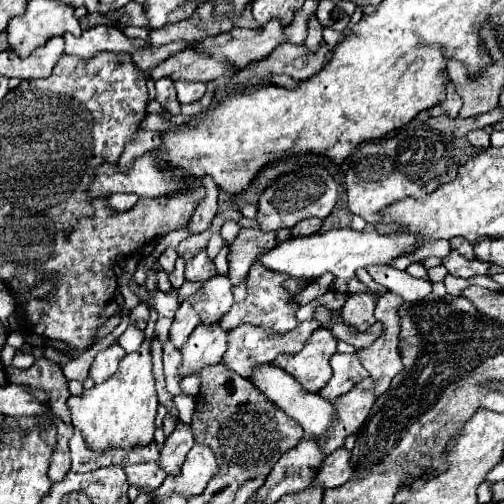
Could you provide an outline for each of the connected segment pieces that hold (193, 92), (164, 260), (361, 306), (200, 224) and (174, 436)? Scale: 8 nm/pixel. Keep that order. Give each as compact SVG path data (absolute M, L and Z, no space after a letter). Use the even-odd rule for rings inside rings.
M174 82L174 84L176 84L176 92L178 92L178 102L182 102L182 104L196 102L206 92L206 84L202 84L202 82Z
M166 248L166 250L162 252L162 256L158 258L158 262L160 262L160 266L162 266L162 270L170 274L170 272L174 270L174 262L176 262L176 258L178 258L178 254L176 254L176 250L174 250L174 248Z
M368 292L346 294L346 302L342 306L344 322L348 322L350 326L356 326L356 330L362 332L376 322L372 312L374 312L374 300Z
M204 176L204 178L202 178L202 186L204 186L204 190L206 190L206 196L204 196L204 200L198 204L198 208L194 210L194 214L192 214L192 218L190 218L188 228L190 228L192 234L198 234L198 232L208 230L212 218L216 216L216 208L218 208L218 192L220 192L220 188L216 186L216 182L214 182L212 178Z
M178 422L176 430L166 438L166 444L160 454L160 466L164 466L166 474L178 474L180 466L184 464L184 458L188 450L194 446L194 434L190 424Z

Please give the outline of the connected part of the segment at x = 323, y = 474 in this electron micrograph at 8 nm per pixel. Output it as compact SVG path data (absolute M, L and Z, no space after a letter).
M338 448L332 454L328 454L324 458L324 464L318 470L318 476L314 480L314 484L324 486L324 488L338 488L344 482L348 482L354 474L354 464L352 464L352 456L350 452L346 452L346 448Z

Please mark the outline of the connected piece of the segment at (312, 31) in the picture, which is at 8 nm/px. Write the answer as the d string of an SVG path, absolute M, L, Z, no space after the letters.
M310 20L310 22L308 22L308 38L306 38L304 46L306 46L310 52L316 52L316 50L318 50L318 44L320 44L320 40L322 40L320 30L322 30L322 26L318 24L318 20Z

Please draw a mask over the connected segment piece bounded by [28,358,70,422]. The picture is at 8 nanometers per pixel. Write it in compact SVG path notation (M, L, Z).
M42 358L28 368L28 376L34 388L40 388L46 392L50 402L50 412L64 422L70 422L70 412L66 408L66 400L70 398L70 392L62 370L54 362Z

